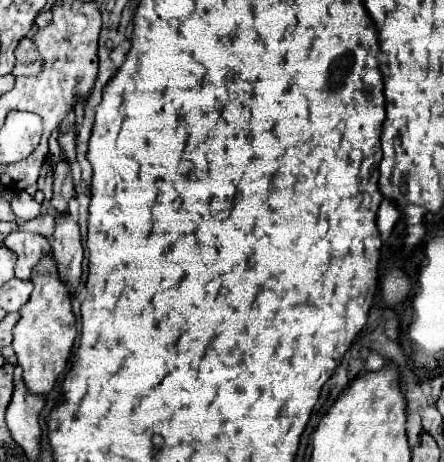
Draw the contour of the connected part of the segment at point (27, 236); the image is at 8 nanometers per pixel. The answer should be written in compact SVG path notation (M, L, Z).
M14 231L4 239L4 245L18 255L16 261L16 277L18 279L30 279L34 267L50 255L50 243L46 237L36 235L36 233L24 233L24 231Z

